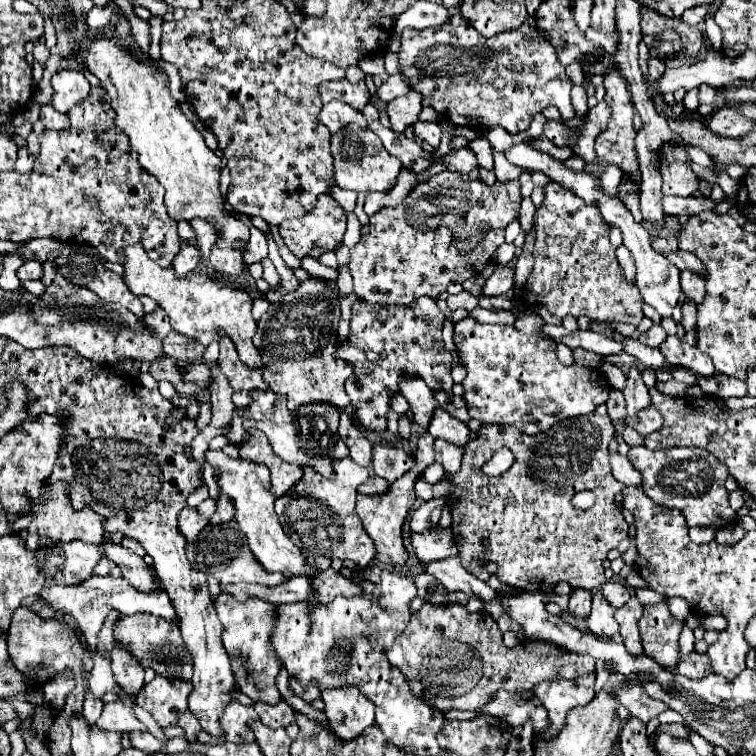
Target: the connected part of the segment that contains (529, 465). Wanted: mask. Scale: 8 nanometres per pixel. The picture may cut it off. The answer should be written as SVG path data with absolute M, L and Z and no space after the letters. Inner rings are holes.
M598 406L588 422L580 422L580 416L558 422L548 432L526 436L516 436L514 426L506 424L490 424L478 430L478 436L468 442L462 466L456 474L444 474L444 482L454 484L458 490L446 496L446 504L452 510L452 534L456 538L456 546L462 558L462 566L476 574L480 580L488 580L490 574L486 570L488 562L498 564L498 580L506 586L518 588L522 592L550 592L558 582L568 582L572 588L598 588L606 582L604 578L604 558L608 550L616 548L624 538L628 538L628 524L622 512L614 504L616 492L622 492L622 484L612 478L612 470L608 470L608 444L614 436L612 420L606 414L606 406ZM500 448L510 448L514 454L514 464L500 478L486 476L482 466L492 458L492 454ZM592 490L596 494L596 504L592 510L580 512L570 506L570 498L574 492ZM488 538L492 550L486 554L480 548L480 540Z

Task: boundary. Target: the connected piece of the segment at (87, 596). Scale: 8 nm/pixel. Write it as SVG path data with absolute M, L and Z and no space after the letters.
M92 576L86 582L74 584L74 586L46 586L38 592L38 598L42 602L46 602L50 608L54 608L62 614L68 614L78 622L90 651L97 651L98 635L108 610L120 610L122 614L128 614L128 616L138 614L138 612L150 612L154 616L162 616L162 618L168 618L170 622L180 624L180 618L176 616L176 610L174 610L172 602L168 600L168 594L164 590L154 592L154 594L144 594L140 590L134 590L134 586L126 582L126 578Z

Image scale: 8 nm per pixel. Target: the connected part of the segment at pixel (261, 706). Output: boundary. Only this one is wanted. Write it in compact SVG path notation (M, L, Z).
M284 700L278 702L276 706L270 706L266 702L256 702L253 707L260 722L270 726L270 728L286 728L288 724L294 722L294 718L292 718L294 708L290 708Z

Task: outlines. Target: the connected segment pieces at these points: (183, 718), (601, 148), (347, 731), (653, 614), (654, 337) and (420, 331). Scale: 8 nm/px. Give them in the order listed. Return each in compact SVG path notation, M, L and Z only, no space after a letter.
M156 676L138 694L136 704L152 714L160 726L182 726L188 740L196 740L200 732L198 718L188 710L188 694L192 684L180 678Z
M616 70L604 78L604 86L606 86L606 98L604 98L604 100L606 100L608 106L612 108L612 122L608 124L608 130L602 132L602 134L596 138L594 150L596 150L598 156L606 158L608 164L618 166L618 168L624 172L624 178L630 176L630 178L634 178L634 180L640 180L638 160L636 160L636 148L634 148L636 130L634 130L634 124L632 124L634 104L632 104L632 98L630 98L630 90L628 90L628 86L624 86L624 78L620 78L620 74L618 74Z
M354 686L344 690L326 690L322 692L326 704L324 714L330 722L332 732L340 740L352 740L362 734L364 728L374 724L374 706L360 694Z
M666 602L644 606L642 618L638 620L644 654L662 666L676 666L678 636L682 626L684 624L670 614Z
M654 324L652 328L648 328L646 332L642 332L640 336L638 336L638 340L642 342L642 344L646 344L646 346L652 346L652 348L658 348L660 346L660 342L664 342L664 338L666 338L668 334L664 332L664 328L660 326L660 324Z
M420 298L412 310L404 306L368 306L366 302L354 302L352 306L352 334L350 344L338 344L338 354L344 362L354 366L354 374L348 379L346 393L352 406L360 408L354 418L362 426L370 426L374 432L386 430L386 412L390 410L390 396L398 392L398 382L404 374L416 374L430 390L450 392L452 388L452 354L442 342L444 312L438 310L434 298Z

